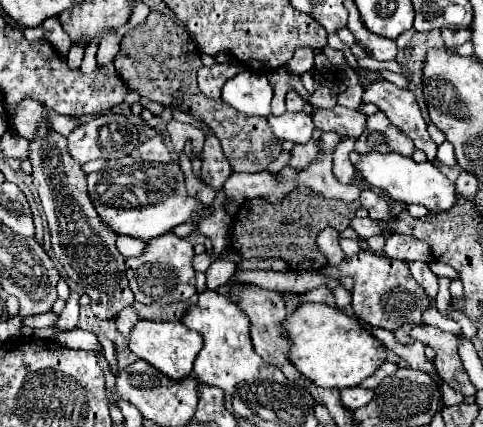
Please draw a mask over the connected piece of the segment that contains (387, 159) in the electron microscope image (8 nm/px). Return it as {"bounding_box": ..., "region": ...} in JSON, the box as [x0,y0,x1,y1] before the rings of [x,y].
{"bounding_box":[350,152,456,212],"region":[[[350,152],[350,160],[356,172],[374,188],[380,188],[386,192],[392,200],[406,202],[406,204],[424,204],[430,212],[444,212],[448,210],[456,200],[454,184],[430,162],[414,162],[408,156],[402,156],[398,152],[368,152],[358,154]]]}

